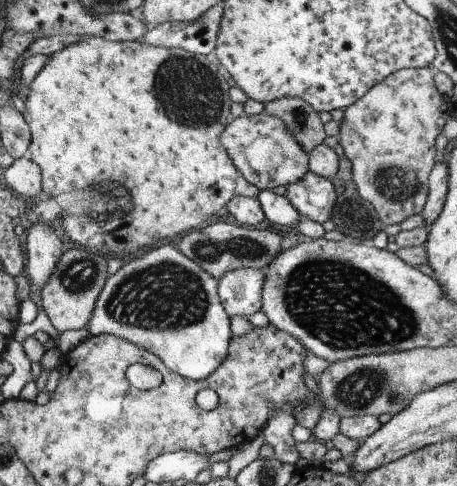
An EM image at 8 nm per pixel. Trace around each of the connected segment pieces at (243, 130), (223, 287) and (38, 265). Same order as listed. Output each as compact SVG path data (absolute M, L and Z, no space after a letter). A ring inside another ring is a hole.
M264 112L241 116L231 120L219 137L233 166L255 188L272 190L277 186L289 186L299 182L307 174L308 153L295 142L285 124Z
M237 268L216 279L217 294L228 318L249 318L260 310L263 269Z
M36 221L27 228L23 274L28 277L30 284L34 284L39 288L49 280L49 274L53 272L53 268L63 250L61 239L59 235L54 234L53 229L51 224L45 224L45 222L37 224Z

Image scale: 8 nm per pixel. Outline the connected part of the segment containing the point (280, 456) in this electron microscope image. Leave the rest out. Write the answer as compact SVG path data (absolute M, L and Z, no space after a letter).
M272 410L262 430L263 443L271 446L275 460L279 460L281 464L294 465L297 458L300 458L297 450L293 448L294 441L291 437L294 424L295 420L289 414Z

